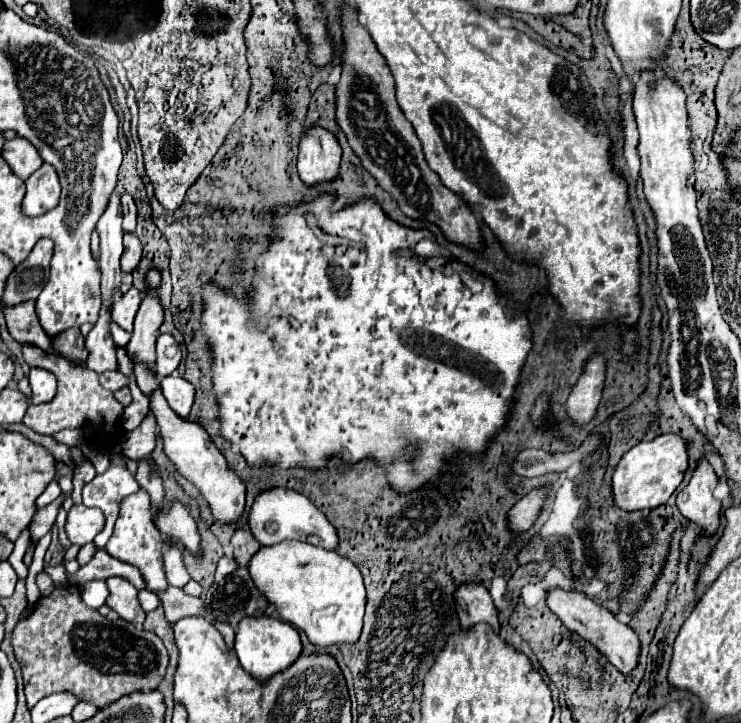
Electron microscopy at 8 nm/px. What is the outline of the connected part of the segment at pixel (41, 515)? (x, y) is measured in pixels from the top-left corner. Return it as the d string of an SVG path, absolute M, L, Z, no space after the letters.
M63 495L57 497L51 505L47 505L45 509L39 509L29 525L31 529L31 537L33 537L33 547L39 543L41 537L45 537L49 533L49 529L53 527L55 523L55 517L57 517L57 511L59 511L59 505L63 503Z

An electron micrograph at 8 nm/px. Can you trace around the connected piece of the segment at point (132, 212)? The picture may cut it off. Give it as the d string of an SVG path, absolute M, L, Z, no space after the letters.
M131 195L121 197L121 211L123 211L123 231L133 233L135 231L135 219L137 219L137 209L133 203Z

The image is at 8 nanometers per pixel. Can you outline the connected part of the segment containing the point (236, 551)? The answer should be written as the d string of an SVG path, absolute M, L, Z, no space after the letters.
M237 529L231 539L231 545L233 545L233 557L239 563L239 567L247 567L255 551L259 551L261 547L259 541L247 529Z

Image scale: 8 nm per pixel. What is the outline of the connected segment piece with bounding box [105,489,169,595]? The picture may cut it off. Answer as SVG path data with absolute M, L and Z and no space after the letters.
M141 489L139 493L131 495L129 499L123 501L123 507L121 507L119 517L115 521L115 531L113 531L111 539L109 539L109 543L105 545L105 551L109 555L137 567L141 571L149 591L159 595L169 587L169 583L165 579L165 573L163 573L161 549L163 549L163 537L161 537L159 529L153 523L153 515L151 515L151 507L149 507L149 495Z

